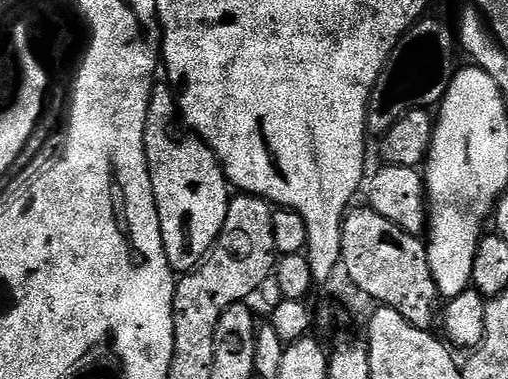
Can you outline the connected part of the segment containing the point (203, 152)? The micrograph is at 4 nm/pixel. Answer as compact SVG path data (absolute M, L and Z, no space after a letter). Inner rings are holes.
M161 109L159 117L156 120L154 117L153 122L148 123L143 137L165 254L172 269L191 270L210 252L219 232L225 226L227 206L233 199L233 188L219 164L219 159L215 157L214 150L198 136L188 134L182 127L171 128L170 120L170 110Z

